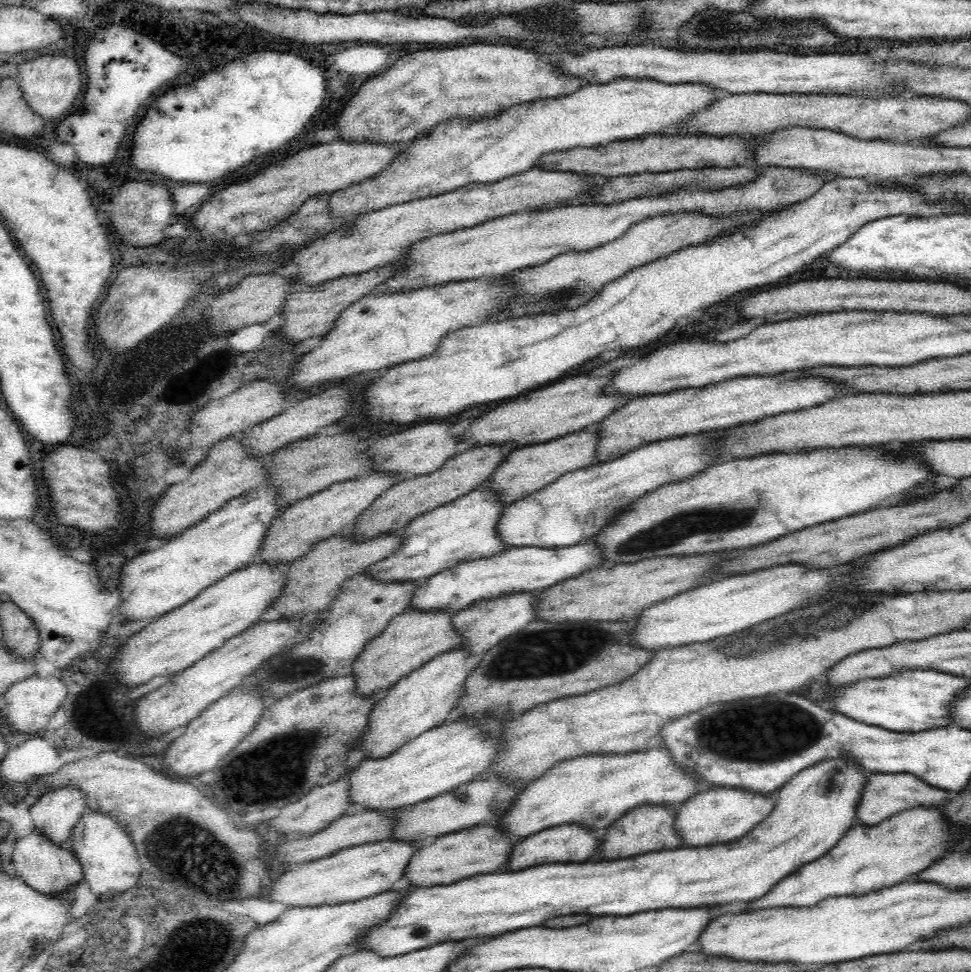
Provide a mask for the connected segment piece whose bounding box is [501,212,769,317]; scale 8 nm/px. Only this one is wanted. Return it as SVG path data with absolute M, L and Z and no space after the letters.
M678 212L678 214L646 218L642 222L636 222L625 236L612 240L604 246L598 246L586 252L566 252L544 265L508 273L508 277L514 279L518 298L508 306L508 312L504 312L501 316L523 317L563 308L578 308L590 297L597 295L607 282L620 278L633 268L668 256L681 248L700 244L716 236L730 234L738 230L740 225L755 223L766 213L769 212L750 212L750 214L732 216L732 218L708 218L699 212L690 212L690 214Z

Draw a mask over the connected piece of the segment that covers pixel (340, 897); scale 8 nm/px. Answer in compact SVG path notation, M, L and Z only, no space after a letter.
M386 838L344 848L336 854L312 860L310 864L298 870L288 870L278 878L278 881L268 883L269 887L263 898L292 906L318 906L352 902L392 890L394 884L404 878L404 872L412 856L425 843Z

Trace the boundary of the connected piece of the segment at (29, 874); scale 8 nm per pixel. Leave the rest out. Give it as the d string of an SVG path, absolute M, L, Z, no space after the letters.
M33 827L29 834L16 839L12 860L16 874L38 892L61 893L66 889L74 889L76 884L84 884L83 870L72 847L62 847L54 843L46 833Z

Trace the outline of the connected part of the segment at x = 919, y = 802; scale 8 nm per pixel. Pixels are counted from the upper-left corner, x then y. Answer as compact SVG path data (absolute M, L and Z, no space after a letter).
M874 774L870 778L866 778L866 788L864 788L864 796L860 798L860 804L856 808L856 821L876 826L882 820L912 810L912 808L940 808L950 800L948 796L953 796L952 792L934 788L926 782L922 782L918 776L914 774Z

